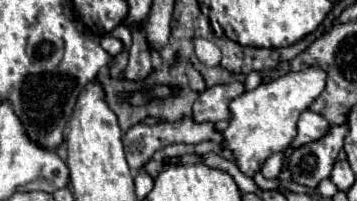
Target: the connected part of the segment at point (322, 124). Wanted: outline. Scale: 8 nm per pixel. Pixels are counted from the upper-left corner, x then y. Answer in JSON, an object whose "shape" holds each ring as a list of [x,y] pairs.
{"shape":[[[309,109],[303,111],[297,123],[297,137],[293,139],[291,147],[301,147],[301,145],[313,142],[313,139],[319,139],[321,135],[325,135],[325,127],[329,127],[325,117]]]}

